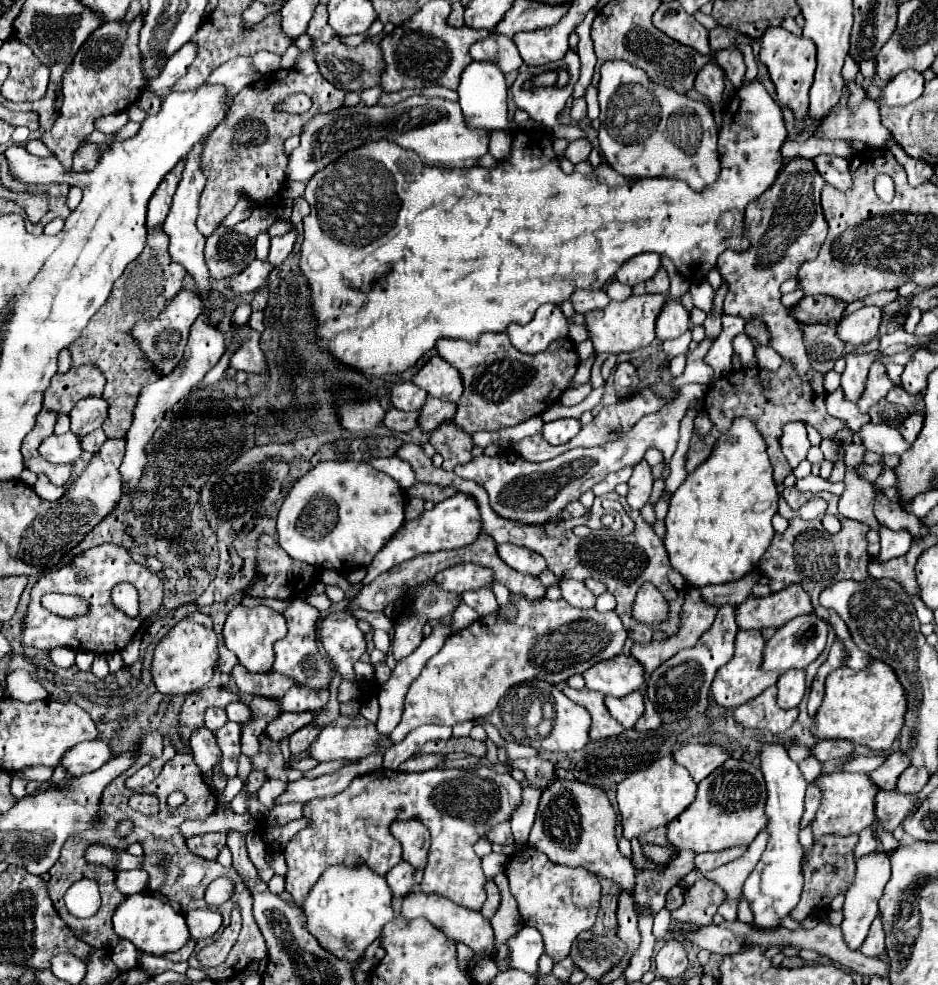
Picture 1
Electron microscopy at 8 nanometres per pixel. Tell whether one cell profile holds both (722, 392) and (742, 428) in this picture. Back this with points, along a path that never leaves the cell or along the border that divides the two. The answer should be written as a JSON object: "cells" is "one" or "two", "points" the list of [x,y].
{"cells":"two","points":[[711,453],[716,447],[717,439],[724,432],[729,431],[735,419],[744,417],[753,422],[757,431],[765,440],[769,458]]}

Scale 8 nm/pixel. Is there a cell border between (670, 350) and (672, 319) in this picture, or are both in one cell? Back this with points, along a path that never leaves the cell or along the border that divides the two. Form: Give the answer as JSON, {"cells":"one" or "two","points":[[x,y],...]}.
{"cells":"two","points":[[663,342],[665,342],[666,340],[677,339],[678,336],[684,335],[688,330],[691,329]]}

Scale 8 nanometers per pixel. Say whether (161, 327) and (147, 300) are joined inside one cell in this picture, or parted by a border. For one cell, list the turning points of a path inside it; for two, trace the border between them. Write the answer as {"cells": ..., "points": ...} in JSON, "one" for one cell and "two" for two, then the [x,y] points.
{"cells":"two","points":[[132,331],[133,327],[136,327],[137,321],[151,320],[159,316],[166,307],[166,304],[171,299],[174,299],[176,295]]}

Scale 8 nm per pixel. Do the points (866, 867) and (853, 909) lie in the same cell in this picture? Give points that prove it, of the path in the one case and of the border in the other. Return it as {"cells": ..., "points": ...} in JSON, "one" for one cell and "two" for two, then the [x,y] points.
{"cells":"one","points":[[865,888]]}

